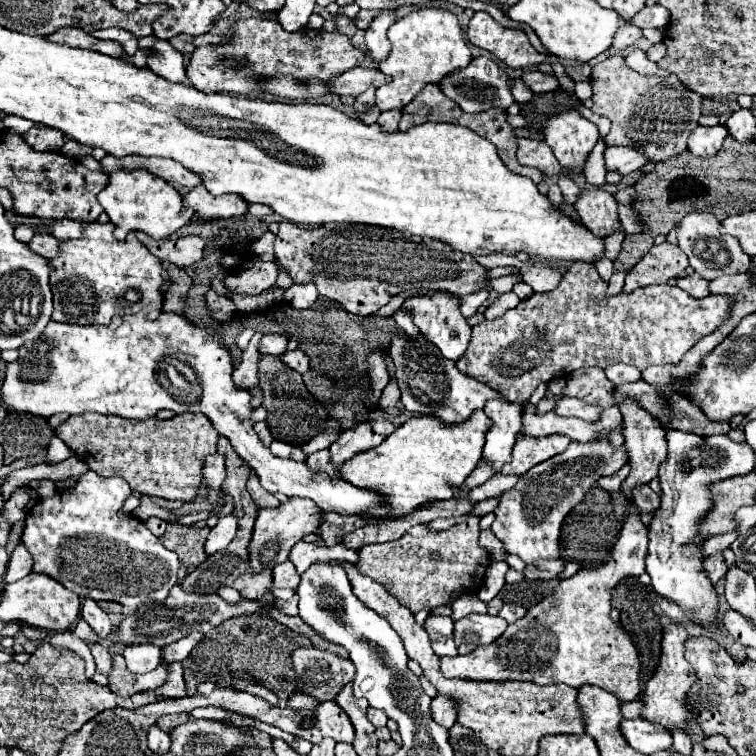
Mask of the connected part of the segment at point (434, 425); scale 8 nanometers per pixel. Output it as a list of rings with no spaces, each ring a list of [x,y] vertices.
[[[476,409],[466,421],[452,425],[430,415],[410,417],[382,445],[354,455],[346,467],[342,467],[342,479],[388,497],[390,509],[374,509],[374,513],[362,513],[364,517],[408,515],[428,501],[452,499],[452,489],[460,487],[482,459],[482,447],[490,427],[490,417],[486,417],[482,409]]]

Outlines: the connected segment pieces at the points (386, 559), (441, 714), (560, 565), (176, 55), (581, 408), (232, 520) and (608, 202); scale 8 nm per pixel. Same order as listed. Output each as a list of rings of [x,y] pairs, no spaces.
[[[468,517],[464,523],[458,523],[446,531],[434,531],[428,525],[414,525],[408,533],[404,533],[396,541],[360,547],[356,569],[360,573],[366,573],[380,585],[384,585],[386,591],[392,593],[400,601],[400,605],[410,609],[414,615],[422,609],[432,611],[440,605],[452,605],[462,595],[470,595],[470,593],[474,595],[480,591],[484,573],[490,565],[490,559],[488,559],[488,551],[484,547],[480,547],[480,543],[478,543],[478,533],[480,533],[480,527],[476,523],[476,517],[474,517],[474,521],[472,521],[472,517]]]
[[[438,695],[438,697],[432,699],[430,715],[432,715],[432,719],[434,719],[438,725],[442,725],[442,727],[446,727],[446,729],[450,729],[450,727],[456,723],[454,703],[452,703],[448,697],[442,697],[442,695]]]
[[[538,561],[538,565],[526,565],[524,569],[524,577],[526,579],[558,579],[560,573],[564,571],[564,561]]]
[[[160,41],[154,45],[156,55],[150,57],[148,69],[152,69],[156,75],[164,77],[170,83],[184,83],[186,81],[186,69],[184,69],[184,57],[180,51],[176,51],[168,41]]]
[[[560,397],[552,409],[556,415],[562,415],[562,417],[580,417],[584,421],[596,421],[598,415],[600,415],[600,407],[594,407],[594,405],[588,405],[580,399],[572,399],[572,397]]]
[[[232,513],[224,515],[218,519],[216,527],[212,527],[210,535],[208,535],[208,541],[206,541],[206,551],[208,555],[224,549],[236,535],[236,529],[238,529],[238,517]]]
[[[584,187],[580,189],[578,201],[574,203],[582,223],[590,225],[594,233],[614,233],[618,229],[616,219],[616,199],[612,193],[602,187]]]

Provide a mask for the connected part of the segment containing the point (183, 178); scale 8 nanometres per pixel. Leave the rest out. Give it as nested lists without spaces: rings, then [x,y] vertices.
[[[106,155],[102,161],[102,167],[106,173],[114,171],[114,169],[150,169],[154,175],[166,179],[172,185],[180,185],[180,187],[196,187],[202,185],[202,177],[198,173],[192,173],[190,169],[186,169],[184,165],[180,165],[178,161],[172,159],[158,159],[158,157],[110,157]]]

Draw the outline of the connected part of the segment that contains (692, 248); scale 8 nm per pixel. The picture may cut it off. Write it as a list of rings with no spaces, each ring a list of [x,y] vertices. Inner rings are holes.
[[[712,213],[686,215],[678,227],[678,247],[688,255],[690,267],[708,281],[712,281],[720,275],[744,273],[744,271],[748,271],[750,261],[752,261],[750,255],[740,247],[740,241],[736,237],[720,233],[720,221]]]

